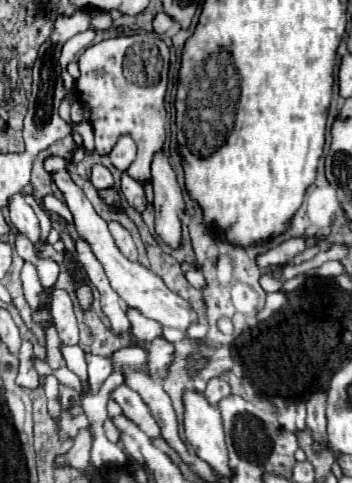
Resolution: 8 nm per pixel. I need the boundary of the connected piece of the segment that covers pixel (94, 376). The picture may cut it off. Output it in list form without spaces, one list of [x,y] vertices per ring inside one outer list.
[[[87,353],[87,365],[89,365],[89,385],[91,385],[91,393],[93,393],[113,373],[115,367],[113,367],[111,359],[99,357],[99,355],[91,355],[91,353]]]

